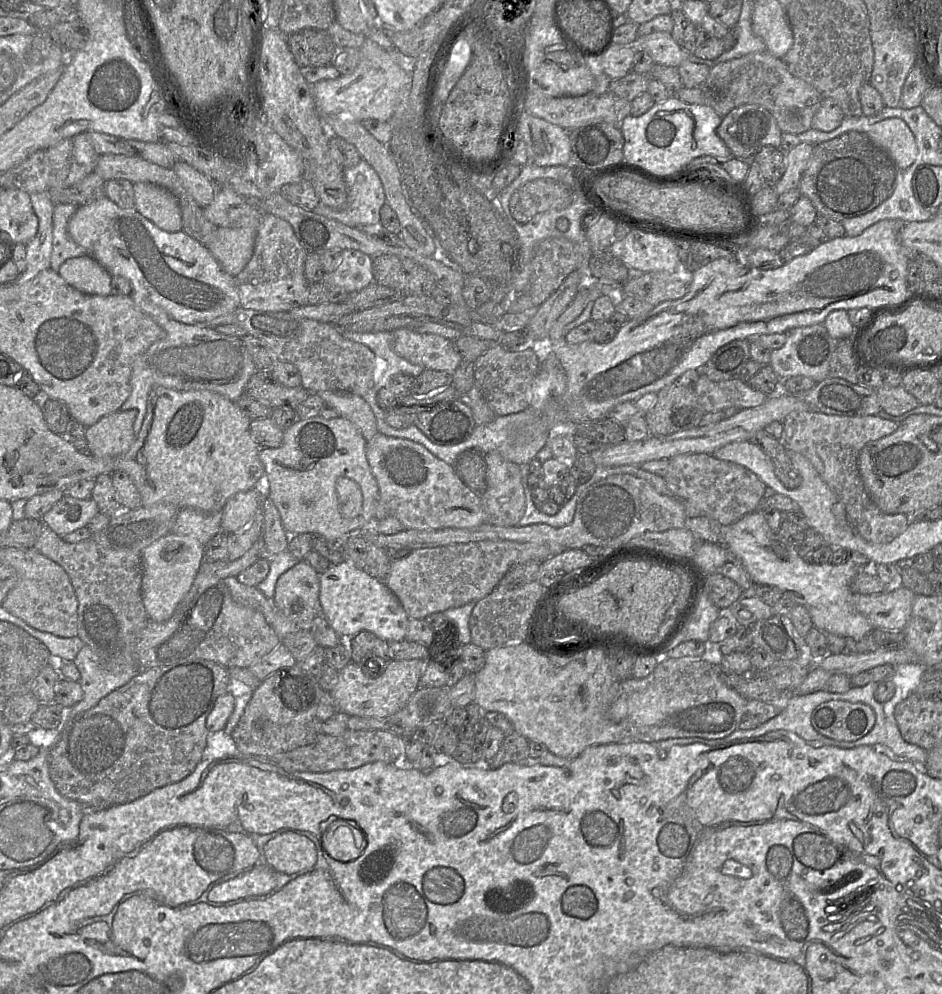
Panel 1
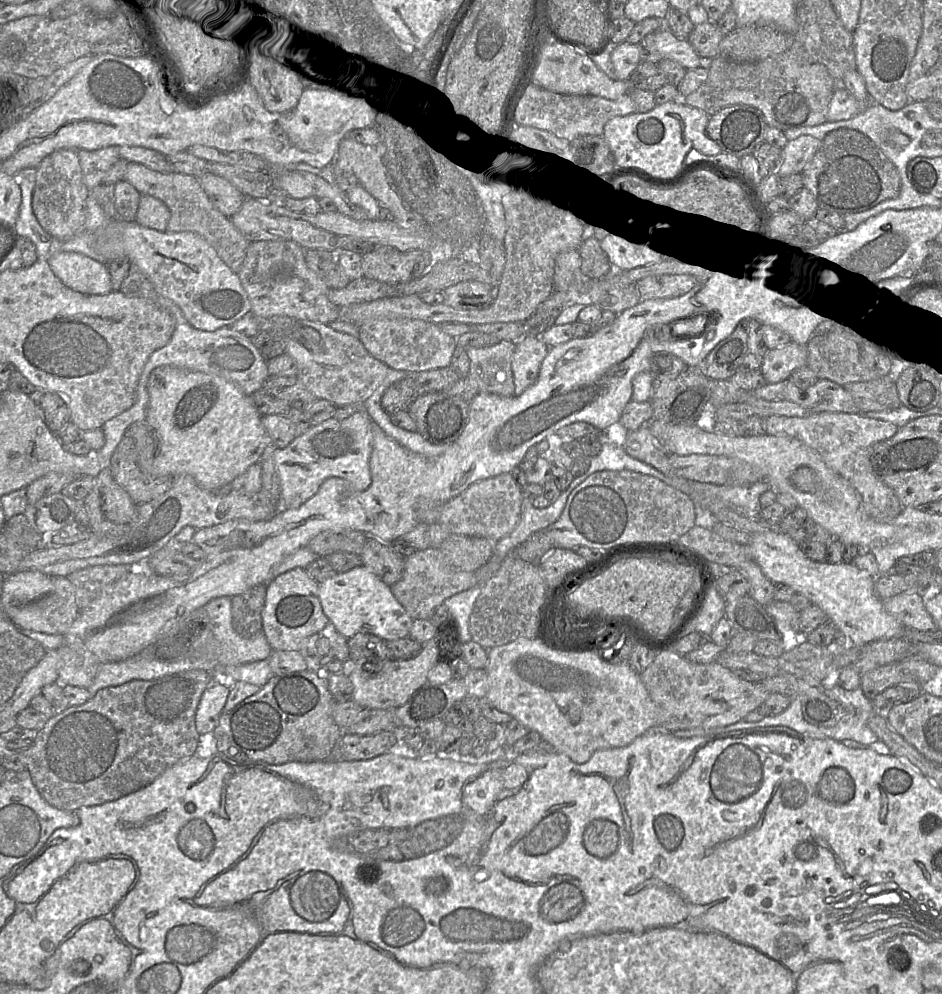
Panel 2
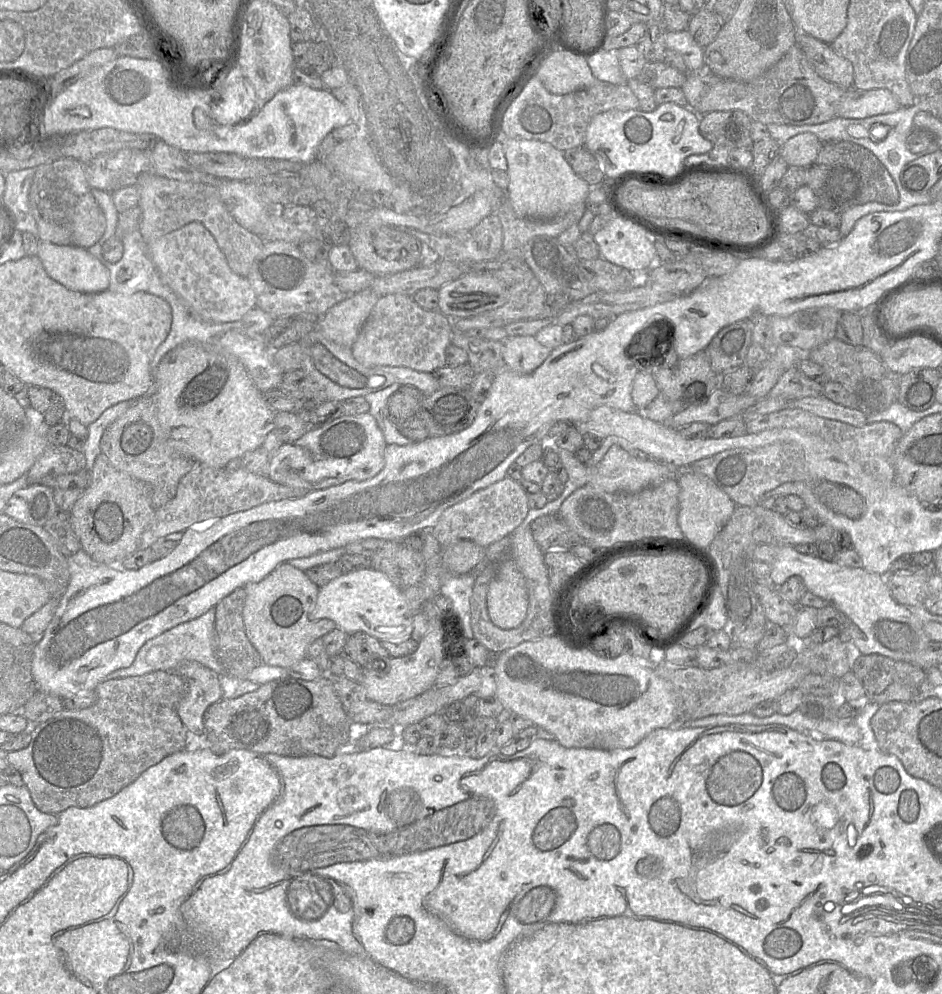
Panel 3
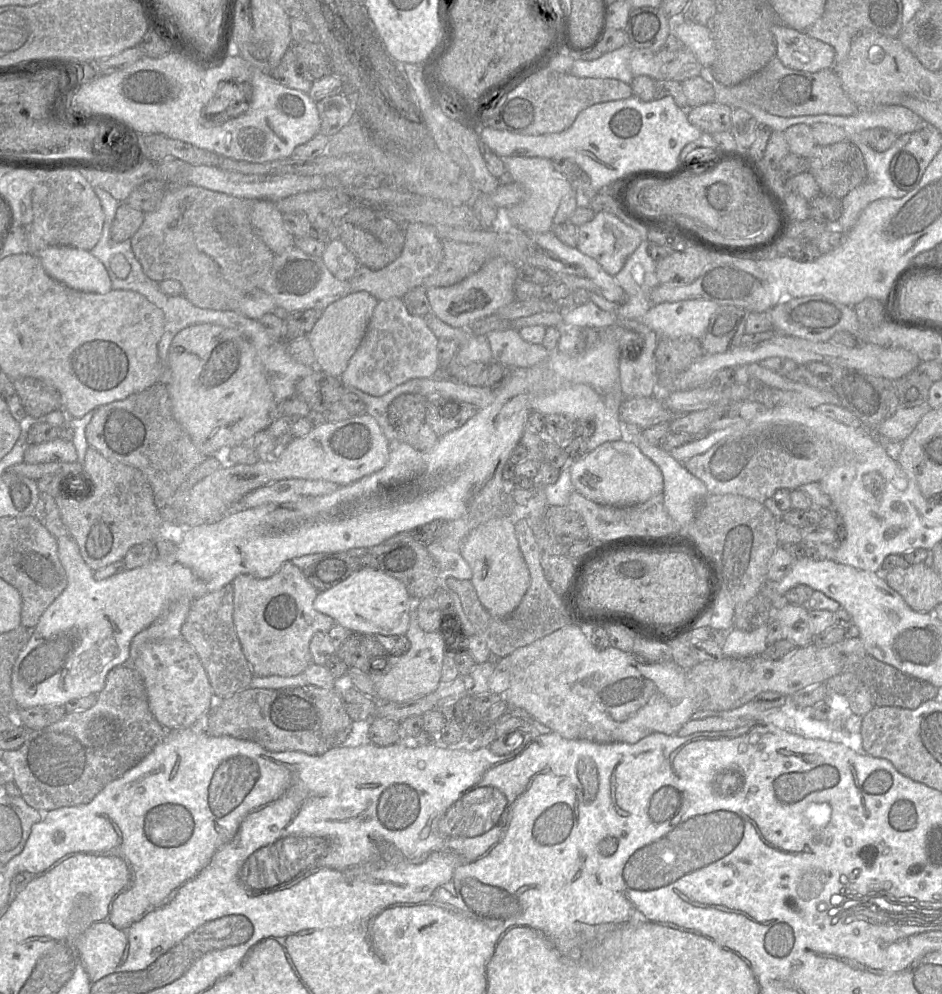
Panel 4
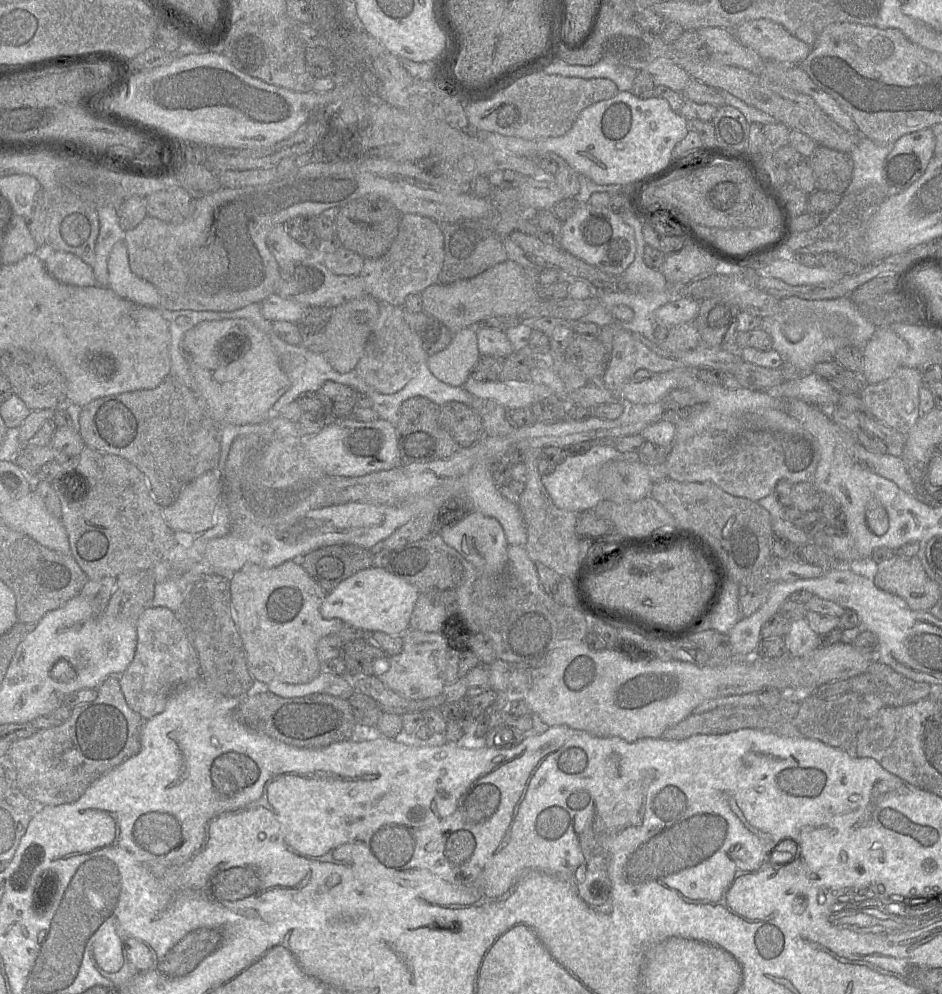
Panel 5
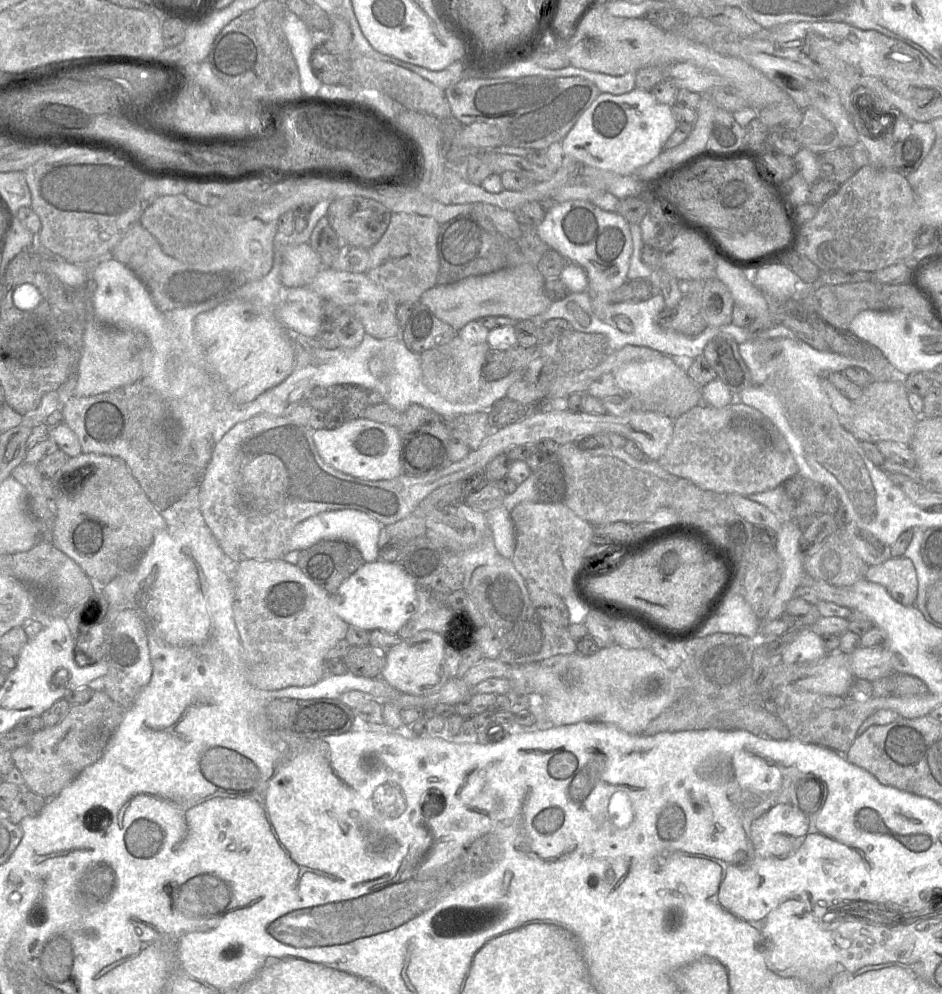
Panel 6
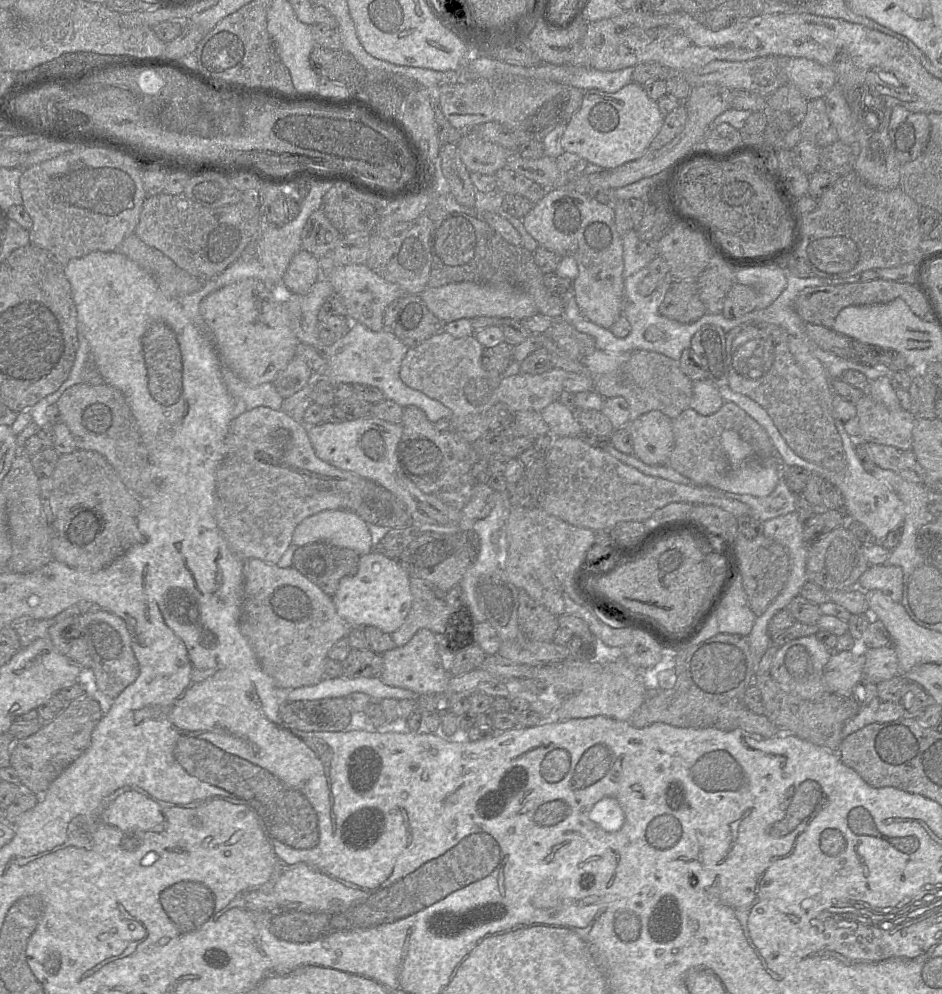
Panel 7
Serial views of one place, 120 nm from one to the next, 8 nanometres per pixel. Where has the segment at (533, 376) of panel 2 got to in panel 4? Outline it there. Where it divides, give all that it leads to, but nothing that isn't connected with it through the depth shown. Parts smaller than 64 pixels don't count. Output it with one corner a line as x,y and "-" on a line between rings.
517,329
491,331
485,335
494,362
511,368
528,368
545,361
550,352
542,344
524,340

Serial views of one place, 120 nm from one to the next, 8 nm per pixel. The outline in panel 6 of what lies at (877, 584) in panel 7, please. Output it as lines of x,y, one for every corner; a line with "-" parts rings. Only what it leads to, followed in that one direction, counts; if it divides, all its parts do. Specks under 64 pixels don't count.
892,557
877,565
868,565
863,577
881,584
898,602
914,606
917,597
918,580
913,562
904,557

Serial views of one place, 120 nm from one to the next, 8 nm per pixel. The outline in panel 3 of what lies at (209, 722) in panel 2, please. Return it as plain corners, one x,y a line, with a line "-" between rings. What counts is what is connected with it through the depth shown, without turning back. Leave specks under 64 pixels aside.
185,662
174,672
186,683
185,694
177,706
178,716
190,736
201,736
205,711
224,695
223,679
198,662

